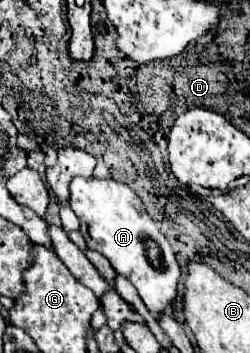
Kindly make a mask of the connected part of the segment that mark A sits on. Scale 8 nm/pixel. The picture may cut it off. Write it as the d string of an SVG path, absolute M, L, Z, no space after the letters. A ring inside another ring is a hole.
M76 176L70 182L70 206L80 218L80 224L86 224L88 248L106 256L112 268L124 274L136 286L142 302L154 314L154 318L158 318L162 312L172 312L176 282L180 280L180 266L168 240L148 216L138 194L128 184L116 182L114 178Z

